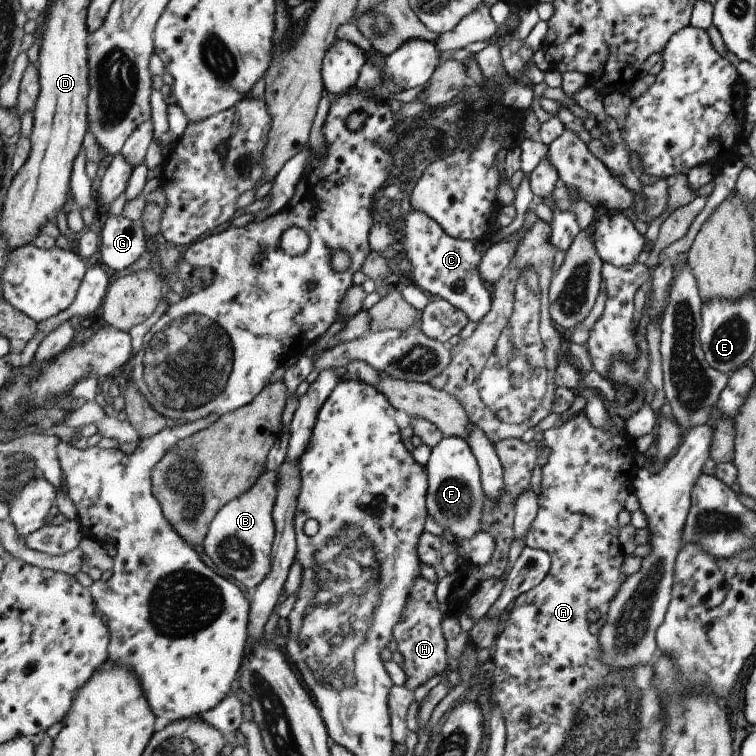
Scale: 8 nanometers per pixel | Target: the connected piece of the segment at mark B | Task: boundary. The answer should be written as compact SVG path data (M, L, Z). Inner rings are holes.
M278 471L263 473L257 484L239 498L232 499L213 520L204 542L204 552L225 576L239 580L252 593L267 578L272 569L272 552L276 540L273 513L278 496Z

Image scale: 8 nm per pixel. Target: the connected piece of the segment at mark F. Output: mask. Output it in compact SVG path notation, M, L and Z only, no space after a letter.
M445 437L433 450L428 462L425 464L429 475L428 513L444 529L449 528L451 534L459 540L473 538L483 530L483 516L490 505L485 502L480 464L472 451L468 440L464 437Z

